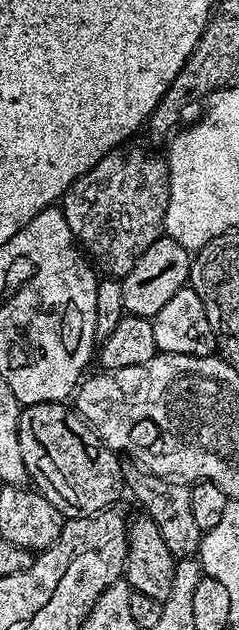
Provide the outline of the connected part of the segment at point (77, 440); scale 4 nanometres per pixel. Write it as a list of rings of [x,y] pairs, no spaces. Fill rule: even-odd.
[[[57,401],[23,406],[19,420],[21,459],[25,459],[30,484],[38,493],[45,495],[45,499],[49,499],[49,503],[53,503],[53,507],[57,507],[57,511],[61,511],[64,518],[91,517],[103,509],[112,508],[116,504],[119,492],[124,492],[125,468],[123,469],[122,465],[124,462],[120,454],[100,441],[94,429],[74,408],[66,409],[67,407],[66,404]]]

